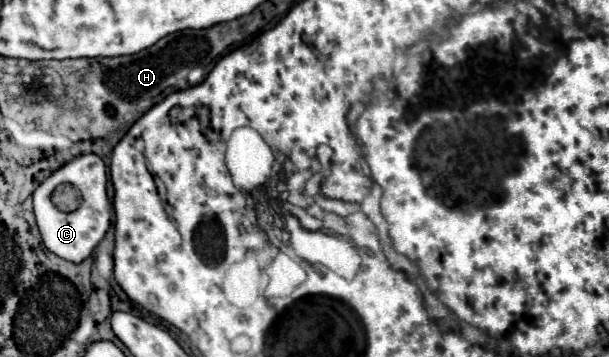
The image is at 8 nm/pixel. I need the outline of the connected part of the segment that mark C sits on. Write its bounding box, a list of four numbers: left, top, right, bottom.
[34,154,110,264]

